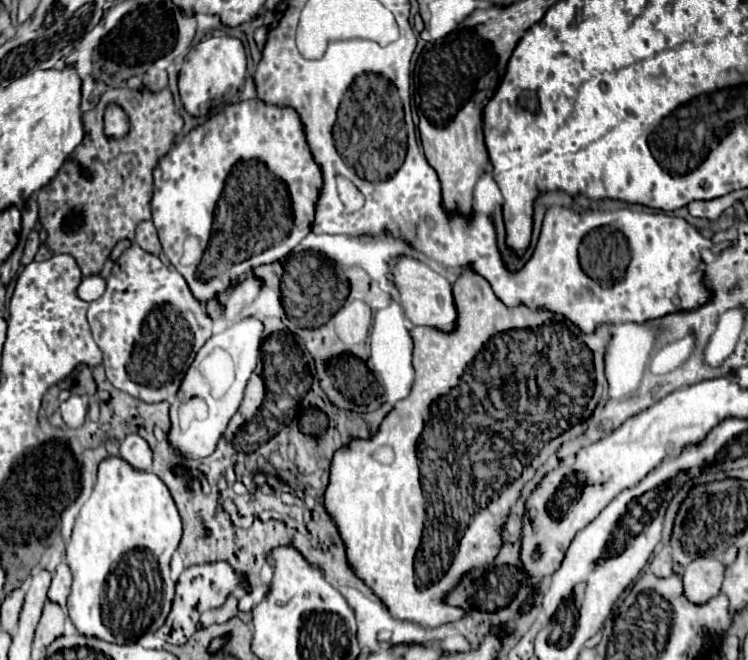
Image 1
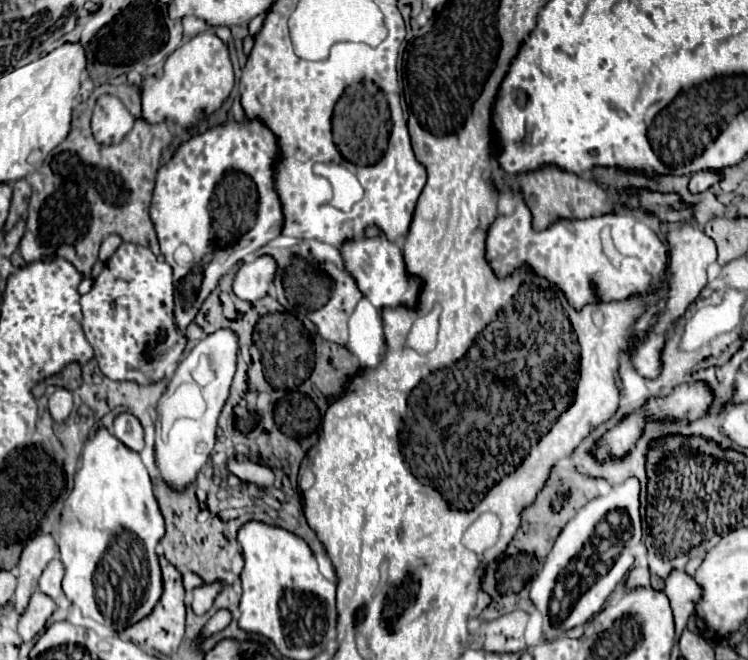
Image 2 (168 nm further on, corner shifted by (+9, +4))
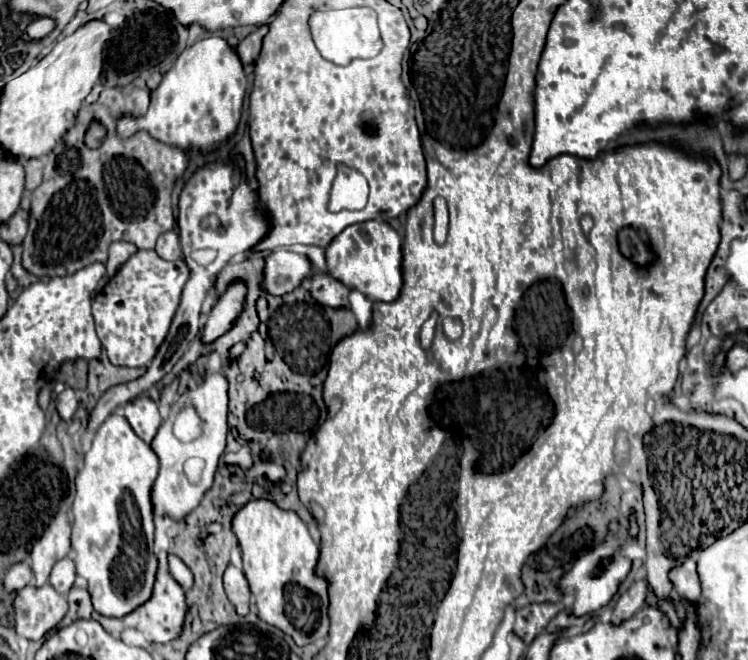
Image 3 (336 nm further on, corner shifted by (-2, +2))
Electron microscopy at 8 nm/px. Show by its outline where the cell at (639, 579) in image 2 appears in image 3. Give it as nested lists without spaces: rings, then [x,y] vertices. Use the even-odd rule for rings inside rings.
[[[638,580],[638,582],[634,582],[634,584],[632,584],[632,586],[618,598],[610,622],[618,626],[618,624],[622,624],[624,620],[628,620],[630,616],[634,616],[634,614],[644,606],[646,592],[648,592],[648,584],[646,584],[646,580]]]

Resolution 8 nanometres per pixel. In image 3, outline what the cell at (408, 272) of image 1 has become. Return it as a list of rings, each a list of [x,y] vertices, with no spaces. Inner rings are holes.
[[[368,220],[344,228],[326,246],[328,274],[344,286],[360,290],[372,302],[392,302],[402,290],[402,238],[388,222]]]

